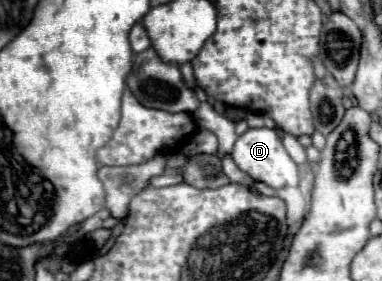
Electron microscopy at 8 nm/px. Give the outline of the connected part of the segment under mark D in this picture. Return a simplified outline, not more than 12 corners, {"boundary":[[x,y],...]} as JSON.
{"boundary":[[248,129],[232,159],[274,189],[298,185],[300,167],[276,129]]}

